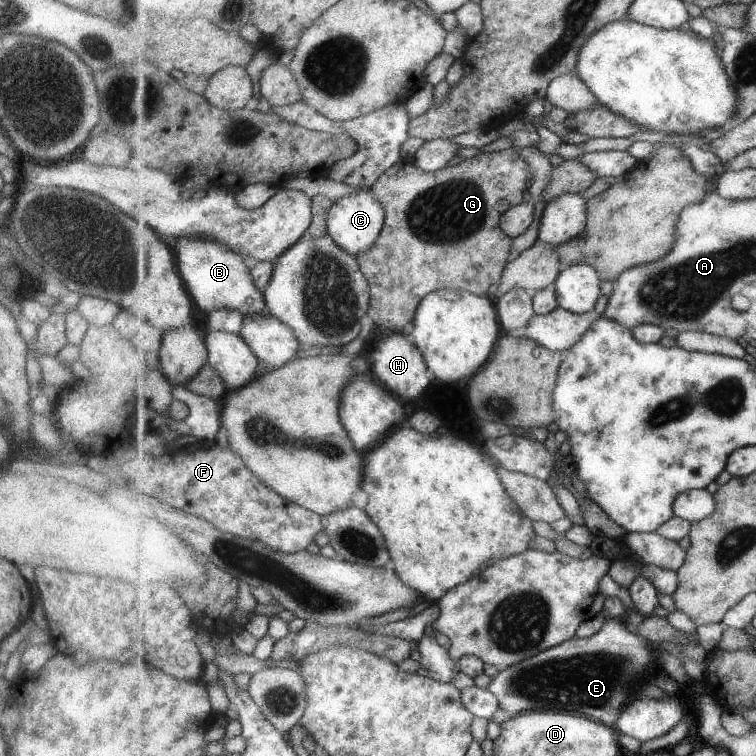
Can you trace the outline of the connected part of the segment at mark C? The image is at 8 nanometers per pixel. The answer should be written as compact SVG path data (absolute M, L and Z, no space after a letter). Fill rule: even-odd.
M371 189L357 190L357 192L339 198L331 206L328 212L328 233L335 238L335 242L343 250L357 256L357 254L369 250L379 240L386 218L385 206L381 204L381 200L377 200L373 196Z

